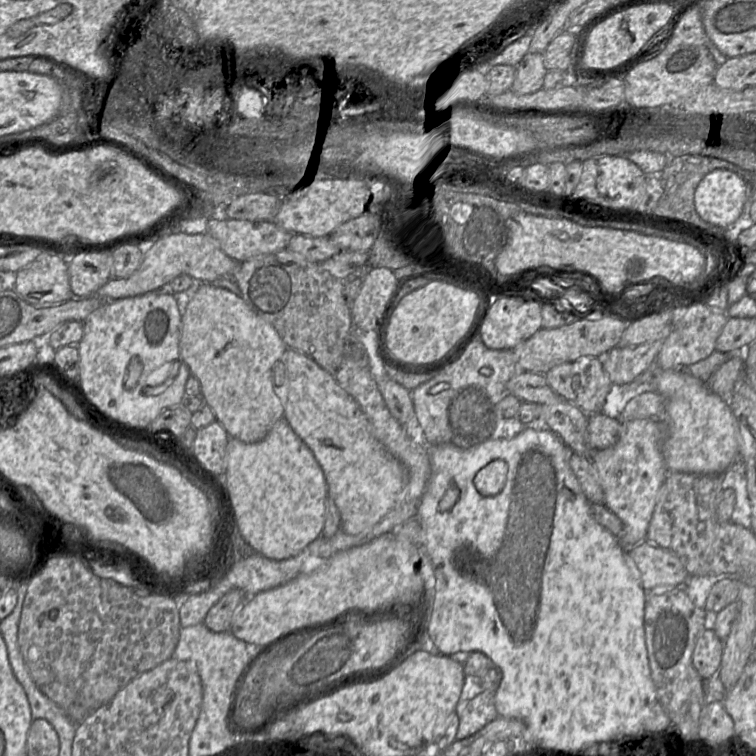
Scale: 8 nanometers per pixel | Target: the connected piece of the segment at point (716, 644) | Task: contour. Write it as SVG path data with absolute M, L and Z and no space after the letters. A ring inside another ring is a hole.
M706 628L698 637L692 654L692 665L703 679L710 678L719 670L723 642L712 628Z

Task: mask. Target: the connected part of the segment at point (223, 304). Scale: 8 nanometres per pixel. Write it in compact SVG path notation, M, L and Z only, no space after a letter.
M202 283L183 303L179 349L191 375L200 382L204 402L211 407L229 438L245 443L259 442L284 417L284 407L272 383L272 368L287 346L274 326L257 315L242 296L211 283Z

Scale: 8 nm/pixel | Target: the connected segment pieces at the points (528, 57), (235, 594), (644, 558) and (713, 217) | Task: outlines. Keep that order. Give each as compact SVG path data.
M527 53L514 67L514 81L510 91L516 95L527 95L537 91L537 83L546 75L542 54Z
M232 589L226 593L208 611L204 624L213 632L229 631L234 615L247 599L241 589Z
M644 540L625 551L640 574L643 590L656 587L682 587L689 577L680 559L671 551Z
M716 169L699 183L694 206L702 220L726 229L741 216L746 201L746 182L735 172Z

